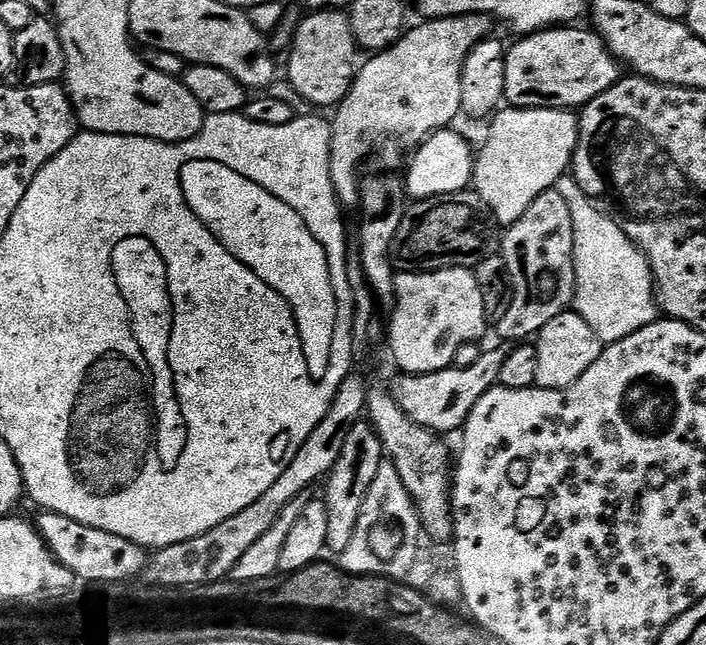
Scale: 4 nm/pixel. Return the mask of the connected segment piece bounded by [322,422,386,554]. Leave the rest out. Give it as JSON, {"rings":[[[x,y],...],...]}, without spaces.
{"rings":[[[367,422],[355,424],[346,434],[346,446],[342,446],[342,454],[338,462],[328,473],[326,485],[328,489],[322,493],[322,499],[328,511],[328,525],[326,538],[328,539],[327,551],[329,553],[341,554],[350,546],[350,538],[354,535],[359,514],[362,511],[363,500],[374,482],[378,466],[385,459],[384,447],[380,441],[380,435],[375,432],[372,425]]]}

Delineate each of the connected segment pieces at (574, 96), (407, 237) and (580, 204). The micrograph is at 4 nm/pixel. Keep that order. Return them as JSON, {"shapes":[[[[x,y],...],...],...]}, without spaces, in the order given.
{"shapes":[[[[557,26],[542,32],[519,37],[516,45],[506,52],[505,101],[514,108],[563,108],[580,110],[598,94],[610,90],[621,79],[622,68],[615,56],[604,47],[604,40],[595,30],[581,26]]],[[[465,190],[415,201],[405,211],[402,226],[398,226],[396,241],[392,244],[392,259],[395,267],[405,272],[437,272],[443,268],[475,269],[487,256],[497,255],[501,244],[502,228],[496,223],[490,206],[486,206],[486,202],[475,190]]],[[[564,175],[556,184],[555,191],[560,192],[562,198],[566,198],[566,206],[570,206],[570,218],[574,222],[576,297],[572,300],[571,307],[584,319],[586,326],[590,326],[590,330],[598,334],[600,343],[604,346],[617,344],[622,338],[653,324],[658,319],[658,305],[648,257],[614,223],[611,216],[605,214],[593,201],[588,199],[588,195],[578,186],[575,175]]]]}

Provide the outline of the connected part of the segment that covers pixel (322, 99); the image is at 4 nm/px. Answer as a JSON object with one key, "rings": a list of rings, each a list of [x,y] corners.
{"rings":[[[327,8],[324,12],[309,11],[308,17],[297,23],[292,43],[287,49],[288,80],[292,88],[308,104],[335,109],[352,89],[358,71],[358,49],[347,11]]]}

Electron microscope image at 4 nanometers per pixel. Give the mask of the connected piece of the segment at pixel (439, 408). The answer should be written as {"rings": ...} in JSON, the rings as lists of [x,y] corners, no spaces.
{"rings":[[[507,347],[492,348],[489,352],[481,351],[480,357],[466,369],[453,366],[421,376],[401,375],[401,380],[396,385],[391,385],[392,397],[396,399],[398,406],[402,406],[402,410],[406,410],[406,414],[410,414],[410,418],[414,418],[414,422],[418,422],[423,428],[431,428],[437,434],[448,434],[444,432],[452,432],[455,428],[456,431],[463,429],[470,410],[478,406],[478,398],[482,398],[482,394],[499,385],[502,366],[508,354]]]}

